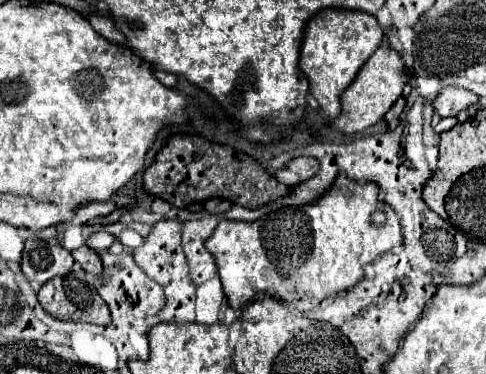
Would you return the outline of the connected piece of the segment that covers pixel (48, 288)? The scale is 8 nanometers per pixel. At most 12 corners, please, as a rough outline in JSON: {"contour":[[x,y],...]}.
{"contour":[[70,271],[44,283],[38,301],[56,319],[108,325],[108,305]]}

